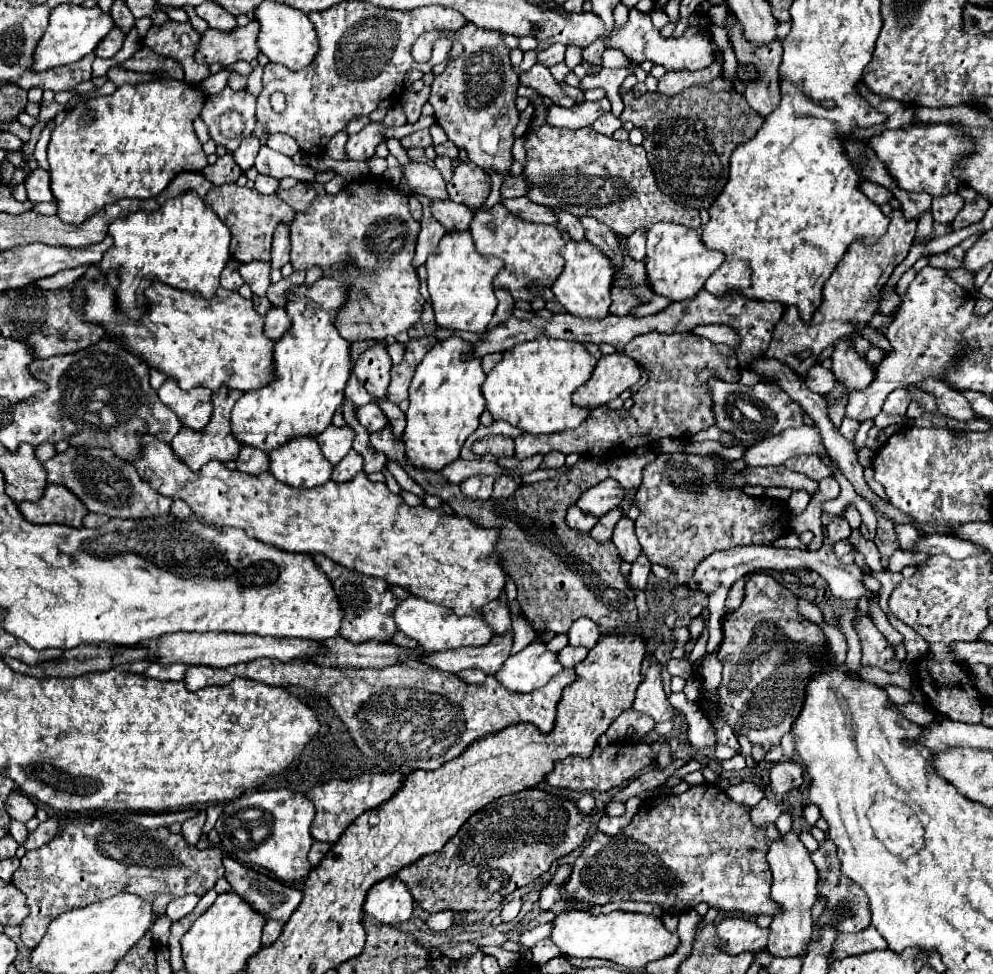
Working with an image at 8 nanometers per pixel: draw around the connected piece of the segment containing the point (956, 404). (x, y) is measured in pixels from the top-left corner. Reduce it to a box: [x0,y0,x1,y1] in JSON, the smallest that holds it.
[919,379,977,421]

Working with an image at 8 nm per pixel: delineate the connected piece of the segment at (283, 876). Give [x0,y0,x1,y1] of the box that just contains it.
[215,789,315,883]

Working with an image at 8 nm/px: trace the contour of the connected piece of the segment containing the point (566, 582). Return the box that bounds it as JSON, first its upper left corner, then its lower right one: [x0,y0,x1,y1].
[369,425,639,633]

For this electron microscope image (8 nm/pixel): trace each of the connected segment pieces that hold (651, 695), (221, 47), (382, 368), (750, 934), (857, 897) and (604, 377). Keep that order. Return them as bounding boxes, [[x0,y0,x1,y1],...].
[[633,667,673,721],[197,19,259,65],[353,347,391,401],[717,917,769,955],[811,839,871,933],[573,353,641,407]]

